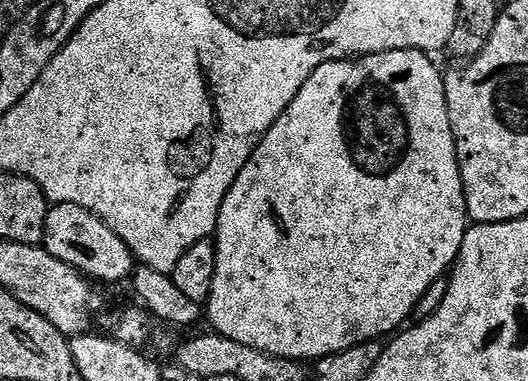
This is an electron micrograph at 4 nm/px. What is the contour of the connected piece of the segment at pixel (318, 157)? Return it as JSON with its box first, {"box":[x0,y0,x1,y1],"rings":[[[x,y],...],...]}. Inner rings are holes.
{"box":[205,49,469,363],"rings":[[[390,49],[384,53],[368,53],[346,61],[330,61],[321,67],[317,67],[317,71],[313,71],[313,75],[309,75],[309,79],[305,79],[305,83],[301,87],[301,91],[297,91],[293,103],[289,103],[289,107],[285,107],[285,111],[279,116],[277,123],[273,123],[273,127],[269,127],[269,131],[261,139],[261,143],[253,151],[253,155],[249,155],[249,163],[245,163],[245,167],[241,167],[241,175],[237,175],[233,187],[229,187],[229,195],[225,195],[225,203],[221,203],[217,227],[213,234],[215,250],[217,251],[217,271],[213,275],[213,291],[205,306],[206,320],[207,317],[211,320],[210,328],[214,332],[233,339],[237,343],[245,343],[245,347],[257,347],[257,351],[265,351],[274,357],[287,357],[290,361],[311,363],[320,357],[331,357],[334,353],[340,353],[354,345],[360,345],[366,341],[378,341],[402,330],[408,324],[407,316],[414,309],[413,315],[415,318],[413,319],[416,322],[424,321],[429,315],[436,313],[437,308],[444,302],[449,283],[448,278],[439,279],[439,276],[443,272],[444,276],[454,266],[455,260],[459,258],[461,243],[469,228],[469,218],[465,207],[463,180],[457,163],[457,147],[453,139],[453,127],[449,123],[449,107],[443,86],[445,77],[442,72],[439,74],[438,67],[431,60],[432,58],[421,49]]]}

